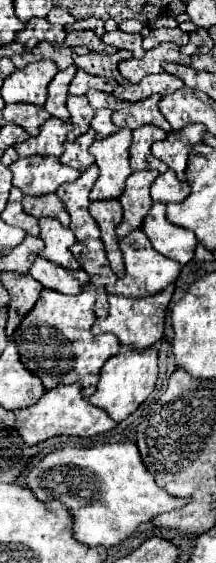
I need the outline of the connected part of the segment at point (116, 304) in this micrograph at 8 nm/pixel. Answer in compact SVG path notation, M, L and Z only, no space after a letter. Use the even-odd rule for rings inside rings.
M170 284L166 290L162 290L160 294L152 296L152 298L126 298L126 296L108 296L110 302L110 314L106 320L96 320L96 324L92 326L92 334L114 334L122 346L134 348L134 350L144 350L144 348L152 348L158 340L162 340L164 336L164 320L166 320L166 310L172 298L174 286Z

